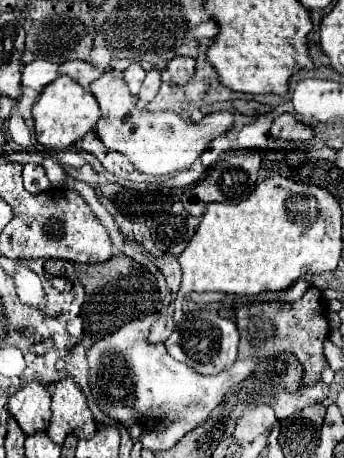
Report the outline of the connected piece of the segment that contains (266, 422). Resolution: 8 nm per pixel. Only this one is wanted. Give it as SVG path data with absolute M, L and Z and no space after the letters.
M258 406L258 408L250 410L242 420L238 420L234 436L244 436L244 442L252 442L260 434L272 430L276 426L276 422L278 422L278 418L274 416L272 408Z

